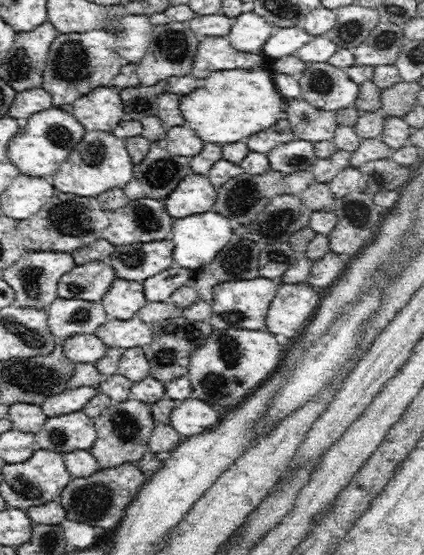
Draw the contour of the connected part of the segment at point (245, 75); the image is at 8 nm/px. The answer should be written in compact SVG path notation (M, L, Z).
M220 70L205 79L206 84L202 88L196 87L194 92L181 96L180 104L186 124L204 143L220 145L242 141L242 138L276 124L278 114L284 110L280 108L282 96L276 92L272 76L266 70Z

